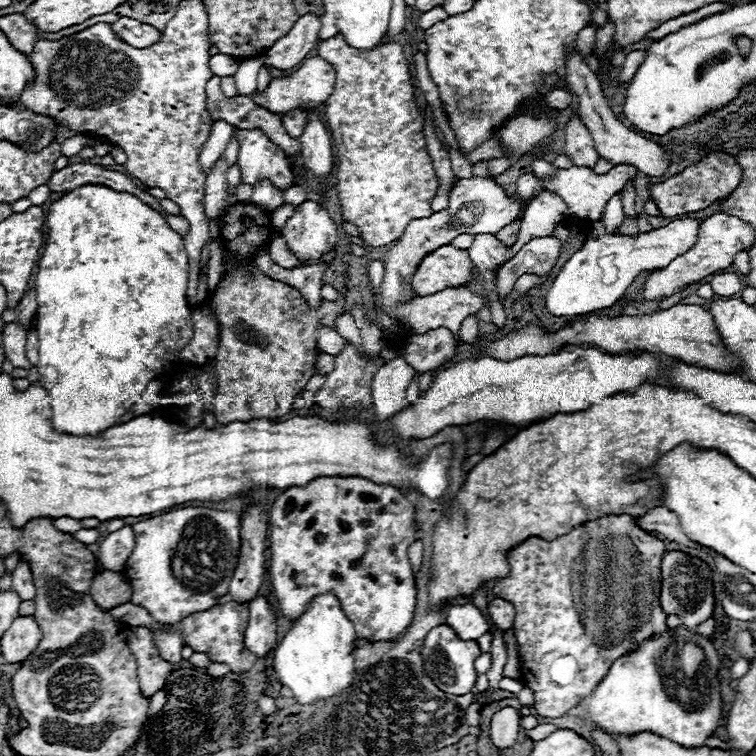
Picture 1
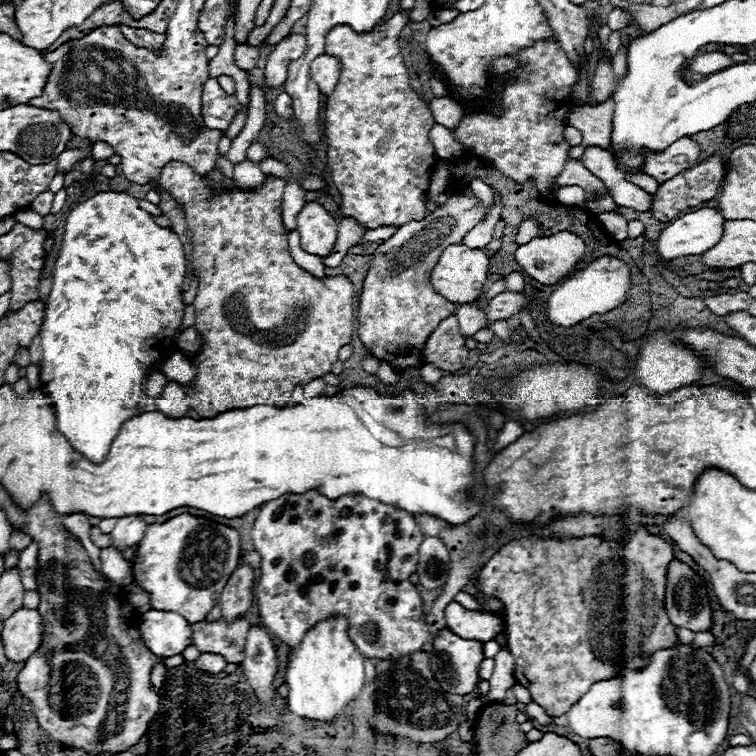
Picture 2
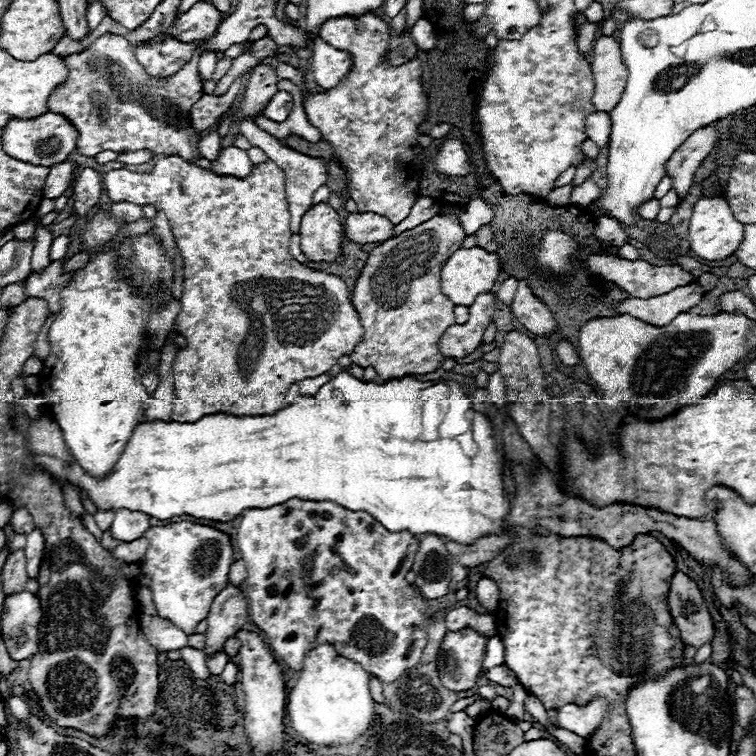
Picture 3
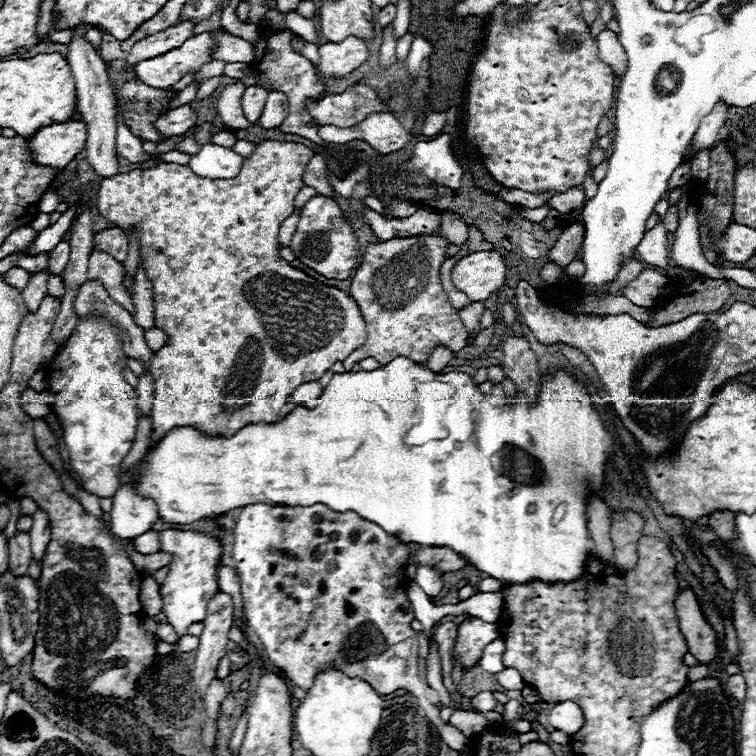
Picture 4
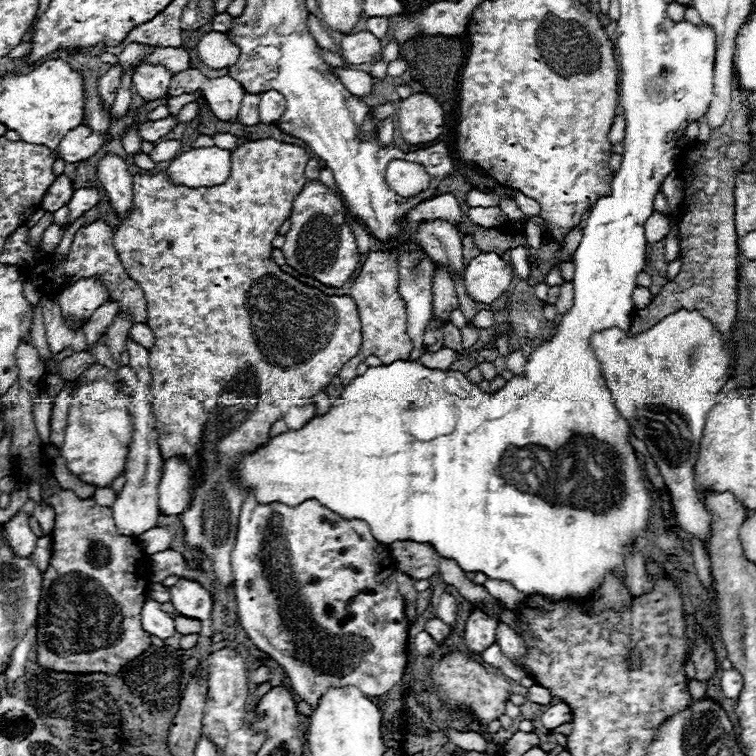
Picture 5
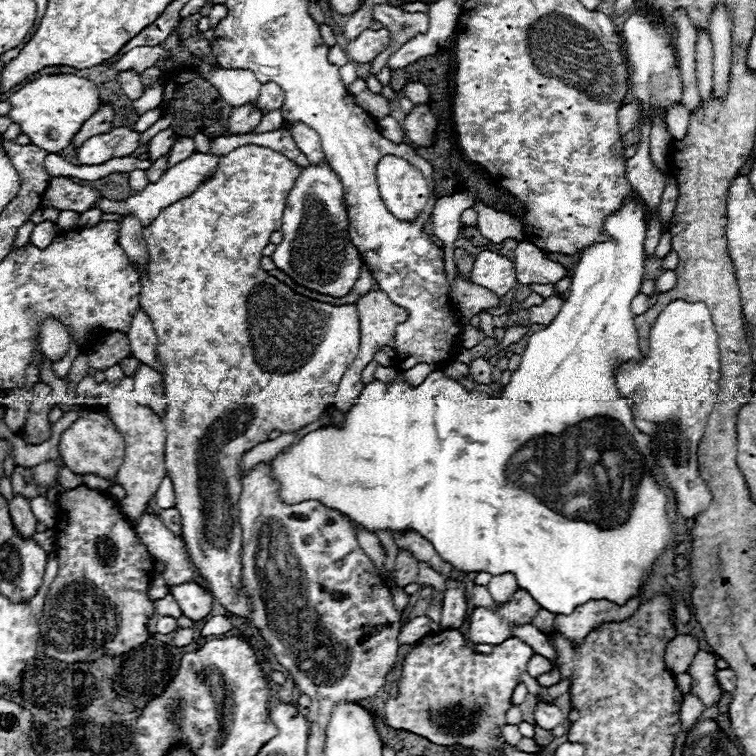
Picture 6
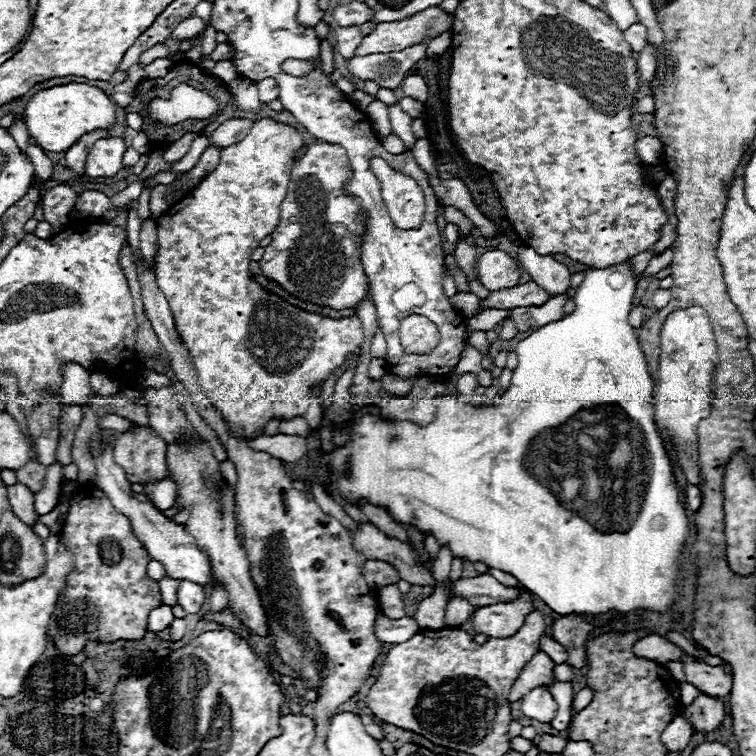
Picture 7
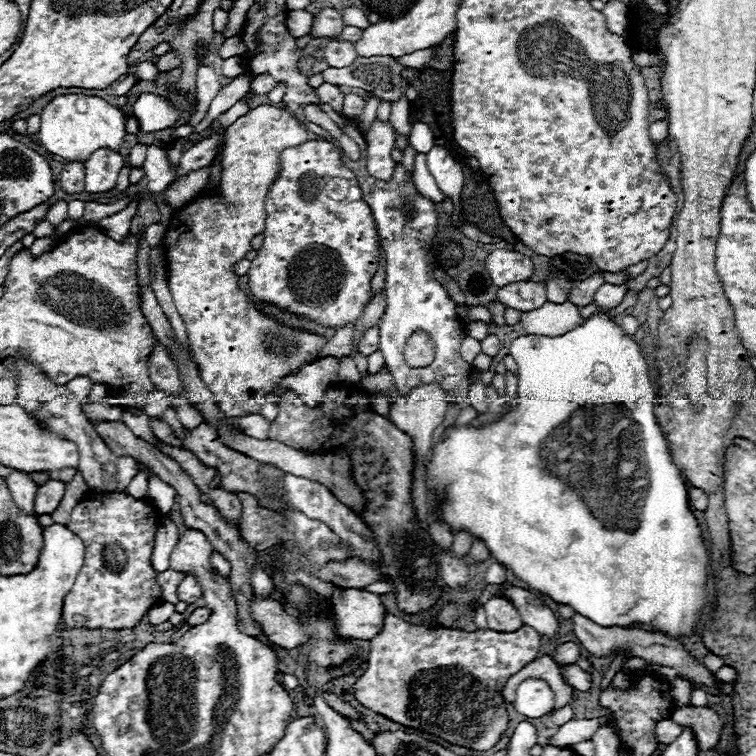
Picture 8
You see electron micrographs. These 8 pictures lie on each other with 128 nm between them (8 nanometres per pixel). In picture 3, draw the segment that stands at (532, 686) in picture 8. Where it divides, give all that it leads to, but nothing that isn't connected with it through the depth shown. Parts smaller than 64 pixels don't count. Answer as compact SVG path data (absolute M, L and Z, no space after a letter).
M596 700L596 702L590 702L588 706L564 704L562 708L558 708L554 724L582 738L588 738L598 728L604 714L606 714L606 700L600 700L600 702Z

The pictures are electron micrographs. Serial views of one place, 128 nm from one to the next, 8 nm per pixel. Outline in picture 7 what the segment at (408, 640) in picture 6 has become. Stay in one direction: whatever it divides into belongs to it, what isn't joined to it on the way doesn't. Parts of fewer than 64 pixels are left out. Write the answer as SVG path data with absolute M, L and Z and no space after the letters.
M380 610L376 612L376 622L374 622L374 636L382 642L388 644L398 644L408 640L414 632L418 632L418 624L414 618L400 618L400 620L390 620L386 618Z

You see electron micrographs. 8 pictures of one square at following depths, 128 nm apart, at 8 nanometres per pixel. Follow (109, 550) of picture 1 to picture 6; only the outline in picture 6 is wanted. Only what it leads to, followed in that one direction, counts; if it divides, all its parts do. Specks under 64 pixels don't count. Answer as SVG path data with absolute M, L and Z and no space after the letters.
M122 402L122 404L110 404L108 408L110 418L118 432L124 438L124 462L118 468L118 474L114 482L124 486L126 498L118 502L122 514L126 520L134 520L150 502L150 498L156 494L162 478L166 476L164 466L164 442L166 442L166 430L162 420L150 410L136 402Z

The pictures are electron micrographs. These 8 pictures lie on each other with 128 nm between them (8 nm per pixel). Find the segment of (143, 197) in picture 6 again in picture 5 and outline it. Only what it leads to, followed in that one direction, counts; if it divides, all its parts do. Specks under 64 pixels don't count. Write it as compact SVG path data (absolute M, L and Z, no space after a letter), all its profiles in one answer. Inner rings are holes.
M216 146L196 148L176 156L166 172L170 182L188 188L224 184L230 176L230 154L232 150L222 150ZM80 188L74 192L68 208L70 208L70 222L74 222L76 218L80 218L84 212L88 212L90 208L94 208L98 202L102 200L100 190L98 188Z

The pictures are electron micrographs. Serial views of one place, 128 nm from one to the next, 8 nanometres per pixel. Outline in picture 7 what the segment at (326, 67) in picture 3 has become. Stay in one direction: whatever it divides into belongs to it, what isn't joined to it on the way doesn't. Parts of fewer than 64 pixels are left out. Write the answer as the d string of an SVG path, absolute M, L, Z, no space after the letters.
M430 6L408 18L380 22L372 34L364 36L356 48L356 56L372 52L400 52L412 44L422 44L426 38L438 38L452 28L452 14L440 6Z

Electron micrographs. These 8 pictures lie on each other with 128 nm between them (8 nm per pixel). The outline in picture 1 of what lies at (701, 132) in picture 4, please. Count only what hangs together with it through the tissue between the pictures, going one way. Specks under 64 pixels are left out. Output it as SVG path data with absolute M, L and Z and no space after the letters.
M574 48L568 56L566 56L566 82L570 86L570 90L578 96L578 106L580 106L580 114L582 114L582 120L586 122L592 138L594 138L594 144L596 144L596 150L602 158L606 158L610 164L614 166L620 166L620 164L632 164L636 166L642 174L646 176L652 176L652 178L662 178L664 172L668 170L670 166L670 154L658 146L654 140L648 140L644 138L640 132L634 132L630 128L626 128L622 122L616 120L616 116L612 114L604 94L602 94L602 88L600 88L600 80L598 80L598 74L590 70L586 58Z

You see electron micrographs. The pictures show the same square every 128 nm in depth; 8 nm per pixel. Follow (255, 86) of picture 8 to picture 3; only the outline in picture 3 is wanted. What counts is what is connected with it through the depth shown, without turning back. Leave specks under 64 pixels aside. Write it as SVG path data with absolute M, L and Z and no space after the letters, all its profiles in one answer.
M280 90L280 92L276 92L276 94L272 96L272 100L266 104L264 116L270 118L270 120L274 120L274 122L284 122L284 120L288 118L288 114L292 112L292 106L294 106L294 104L292 104L290 92Z

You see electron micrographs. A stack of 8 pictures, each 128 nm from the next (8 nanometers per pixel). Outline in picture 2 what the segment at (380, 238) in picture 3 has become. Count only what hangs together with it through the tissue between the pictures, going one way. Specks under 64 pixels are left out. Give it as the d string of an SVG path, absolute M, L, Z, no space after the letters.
M342 216L342 220L338 222L338 240L336 240L334 252L330 256L322 258L322 262L326 266L338 266L354 244L364 242L364 232L366 230L368 230L368 226L362 226L360 222L356 222L350 216Z

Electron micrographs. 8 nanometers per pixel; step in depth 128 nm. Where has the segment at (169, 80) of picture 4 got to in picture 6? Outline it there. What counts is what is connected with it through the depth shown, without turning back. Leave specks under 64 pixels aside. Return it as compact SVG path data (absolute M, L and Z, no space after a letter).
M148 68L142 76L142 84L144 84L144 94L140 96L140 100L136 100L132 104L132 110L136 116L146 114L148 110L154 110L160 106L162 102L162 72L156 68Z

